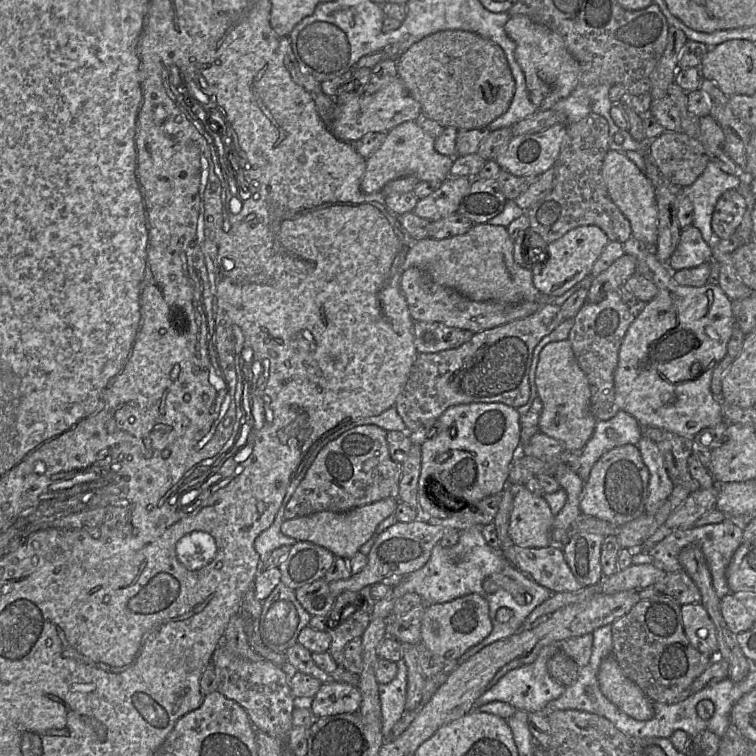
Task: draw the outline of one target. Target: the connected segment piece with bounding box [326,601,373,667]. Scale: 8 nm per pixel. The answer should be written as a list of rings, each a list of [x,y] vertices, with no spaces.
[[[361,601],[359,608],[347,619],[341,620],[335,628],[327,628],[331,637],[328,652],[339,667],[343,666],[345,646],[351,640],[362,637],[372,618],[372,610],[369,604]]]

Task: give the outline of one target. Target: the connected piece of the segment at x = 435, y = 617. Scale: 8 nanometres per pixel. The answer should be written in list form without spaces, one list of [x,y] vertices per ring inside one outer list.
[[[468,594],[442,604],[426,606],[421,624],[421,642],[433,653],[455,661],[470,647],[481,642],[492,630],[487,600],[479,594]]]

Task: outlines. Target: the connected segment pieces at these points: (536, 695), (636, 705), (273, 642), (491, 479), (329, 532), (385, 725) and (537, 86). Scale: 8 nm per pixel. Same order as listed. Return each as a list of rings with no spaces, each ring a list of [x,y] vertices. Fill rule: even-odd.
[[[559,644],[544,646],[535,660],[527,665],[517,667],[504,674],[493,686],[487,689],[476,701],[476,705],[483,705],[492,701],[506,702],[516,708],[517,711],[526,713],[546,713],[547,704],[557,699],[565,687],[555,681],[547,669],[547,661],[560,649]]]
[[[613,654],[602,660],[597,679],[603,695],[625,714],[640,721],[653,718],[653,702],[623,673]]]
[[[280,582],[262,602],[258,628],[263,644],[274,652],[285,652],[297,643],[299,633],[304,627],[309,625],[311,617],[297,600],[295,590]]]
[[[470,403],[448,408],[434,423],[434,436],[421,445],[420,516],[455,517],[460,511],[452,510],[459,510],[464,502],[474,504],[501,493],[508,484],[510,464],[521,450],[520,418],[516,408],[504,403]],[[435,481],[442,483],[441,495],[437,494]],[[431,495],[438,496],[436,509]]]
[[[385,498],[343,513],[323,511],[304,517],[288,519],[282,523],[281,532],[297,541],[311,542],[324,547],[333,553],[335,557],[348,560],[373,536],[378,525],[394,514],[398,502],[397,499]]]
[[[401,658],[397,663],[397,674],[387,684],[378,684],[379,700],[381,706],[381,732],[384,742],[390,739],[394,725],[405,712],[407,695],[407,666]]]
[[[525,15],[511,16],[505,32],[515,42],[515,59],[524,73],[529,98],[538,111],[551,109],[579,85],[579,64],[559,34]]]

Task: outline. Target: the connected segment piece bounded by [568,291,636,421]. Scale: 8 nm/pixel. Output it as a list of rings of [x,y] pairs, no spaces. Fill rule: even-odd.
[[[611,291],[599,303],[586,302],[573,318],[568,340],[579,367],[588,379],[591,411],[597,420],[609,420],[620,410],[616,402],[614,373],[622,340],[635,315],[623,303],[619,292]]]

